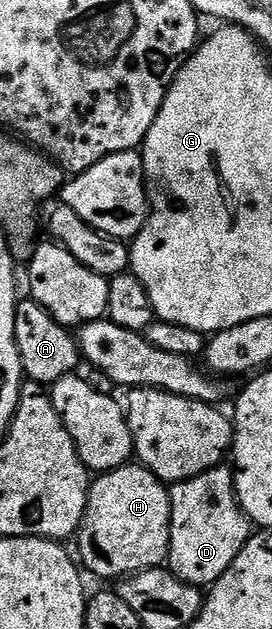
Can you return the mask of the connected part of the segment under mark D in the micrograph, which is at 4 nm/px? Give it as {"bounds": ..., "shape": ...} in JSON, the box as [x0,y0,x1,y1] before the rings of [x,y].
{"bounds":[168,464,251,587],"shape":[[[228,464],[216,465],[203,475],[178,481],[169,489],[171,539],[168,568],[181,581],[198,587],[212,587],[235,563],[249,541],[251,522],[237,501],[237,478]]]}

